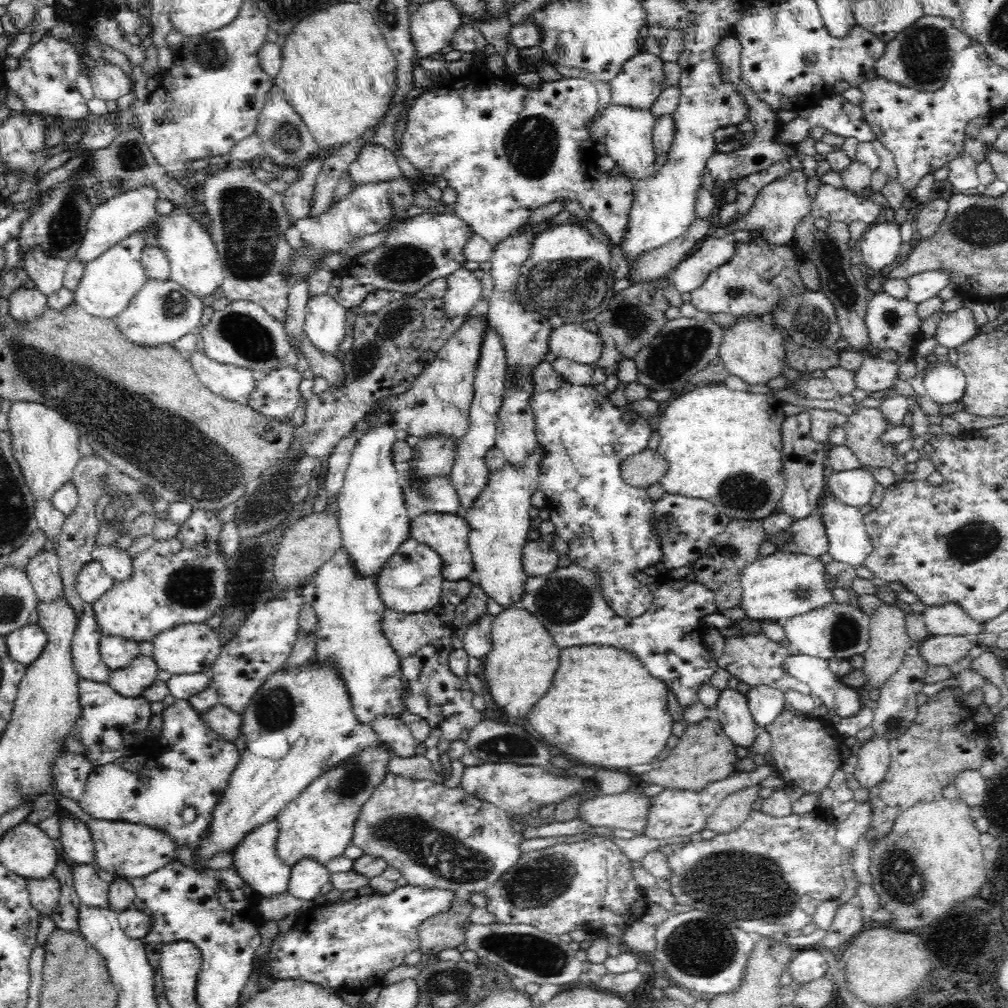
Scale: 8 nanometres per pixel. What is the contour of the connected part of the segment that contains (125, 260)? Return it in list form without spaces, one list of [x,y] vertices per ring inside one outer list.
[[[146,225],[133,232],[123,241],[105,250],[104,254],[85,264],[82,278],[74,291],[75,304],[83,307],[90,316],[114,319],[130,304],[132,298],[140,292],[144,282],[148,280],[140,258],[142,248],[147,244],[148,227],[149,225]]]

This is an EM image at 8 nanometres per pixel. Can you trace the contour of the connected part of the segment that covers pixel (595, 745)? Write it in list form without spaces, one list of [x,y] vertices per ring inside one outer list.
[[[600,645],[572,646],[562,650],[560,670],[556,670],[554,684],[548,694],[532,706],[526,717],[550,746],[564,750],[568,758],[576,758],[584,764],[598,764],[602,768],[628,768],[654,762],[668,744],[675,722],[668,710],[667,685],[653,678],[636,655]]]

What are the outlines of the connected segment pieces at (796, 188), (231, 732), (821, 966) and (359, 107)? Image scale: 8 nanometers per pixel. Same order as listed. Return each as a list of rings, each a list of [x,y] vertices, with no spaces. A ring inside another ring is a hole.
[[[793,170],[784,176],[766,184],[763,190],[755,199],[752,209],[733,226],[725,226],[730,234],[733,230],[753,231],[758,230],[762,233],[764,239],[770,241],[774,245],[783,245],[790,243],[794,238],[794,227],[804,216],[809,216],[814,209],[814,201],[806,191],[807,178],[804,173],[799,170]]]
[[[220,702],[208,712],[200,714],[200,718],[228,742],[234,742],[240,736],[243,725],[242,715]]]
[[[814,947],[797,949],[794,959],[787,966],[787,972],[801,985],[824,976],[829,970],[828,962]]]
[[[336,2],[324,10],[302,18],[302,22],[298,22],[292,32],[286,36],[286,42],[282,46],[282,65],[280,73],[275,77],[275,86],[282,90],[284,100],[292,106],[299,116],[302,118],[308,131],[312,134],[312,137],[316,140],[316,143],[320,145],[324,150],[334,150],[348,142],[362,139],[366,132],[369,132],[373,127],[378,127],[385,118],[386,112],[391,108],[393,99],[397,88],[397,60],[392,53],[392,49],[388,46],[385,36],[382,34],[380,27],[376,24],[374,17],[368,12],[367,4],[362,2]]]

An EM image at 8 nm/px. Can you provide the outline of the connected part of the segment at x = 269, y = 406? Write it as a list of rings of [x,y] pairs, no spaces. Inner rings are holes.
[[[286,360],[285,364],[272,368],[268,374],[256,376],[256,388],[248,396],[248,405],[265,417],[273,418],[274,421],[290,421],[294,410],[298,406],[298,401],[303,397],[298,391],[298,385],[302,379],[300,372],[294,368],[294,365],[289,365]]]

